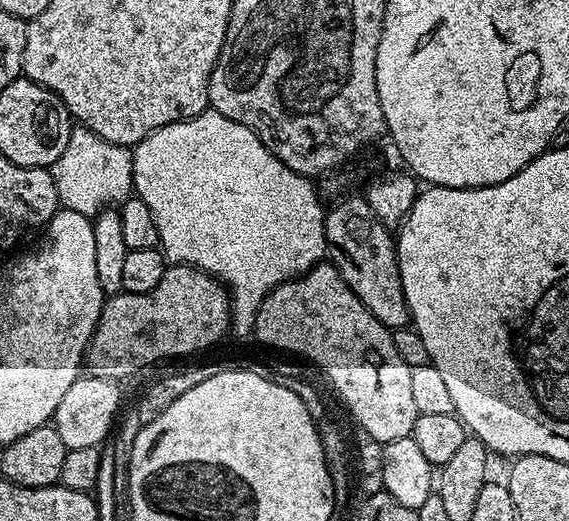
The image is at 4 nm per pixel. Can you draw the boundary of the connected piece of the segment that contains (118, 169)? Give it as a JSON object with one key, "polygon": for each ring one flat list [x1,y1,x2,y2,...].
{"polygon":[[82,126,72,127,61,158,49,165,49,171,57,186,60,205,92,218,108,206,122,205,132,195,135,182,132,149,126,144,109,142]]}

